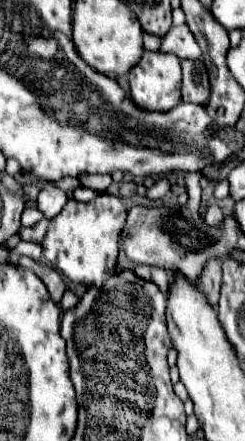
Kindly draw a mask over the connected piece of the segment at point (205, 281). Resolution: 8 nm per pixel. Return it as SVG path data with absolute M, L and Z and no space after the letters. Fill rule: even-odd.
M211 258L211 262L207 262L199 284L205 290L205 294L209 296L209 302L217 304L219 288L221 288L221 262L217 258Z

